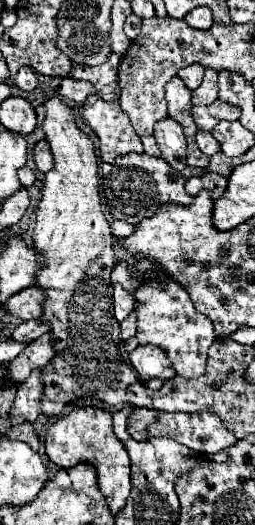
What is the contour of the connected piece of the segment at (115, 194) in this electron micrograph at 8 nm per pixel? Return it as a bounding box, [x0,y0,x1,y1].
[102,153,194,225]

